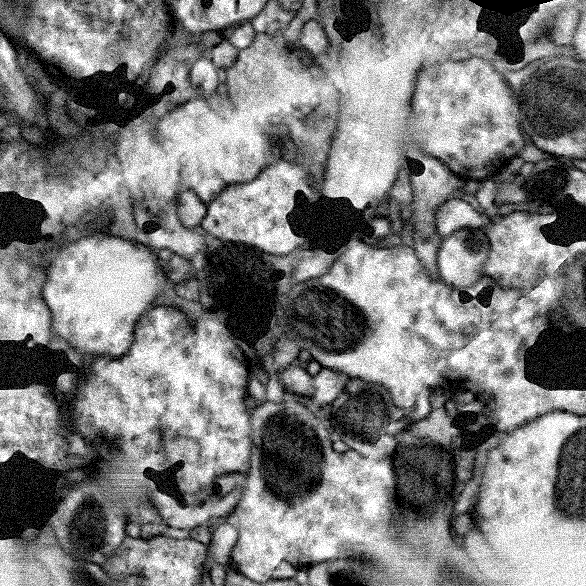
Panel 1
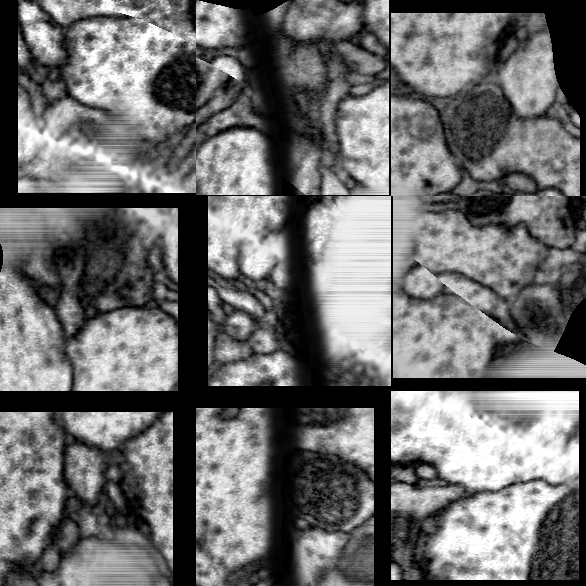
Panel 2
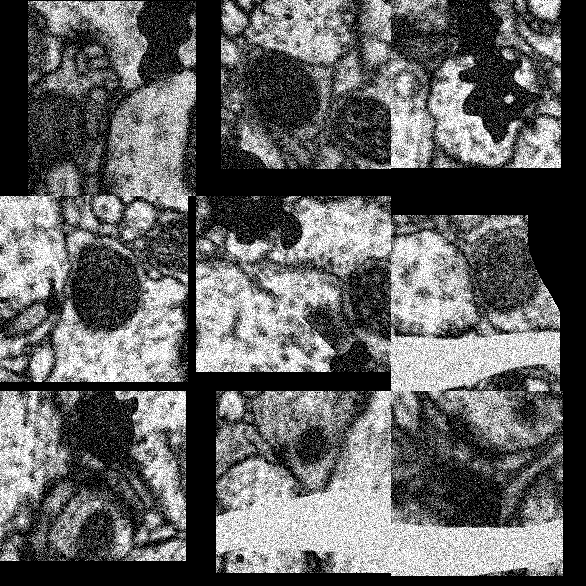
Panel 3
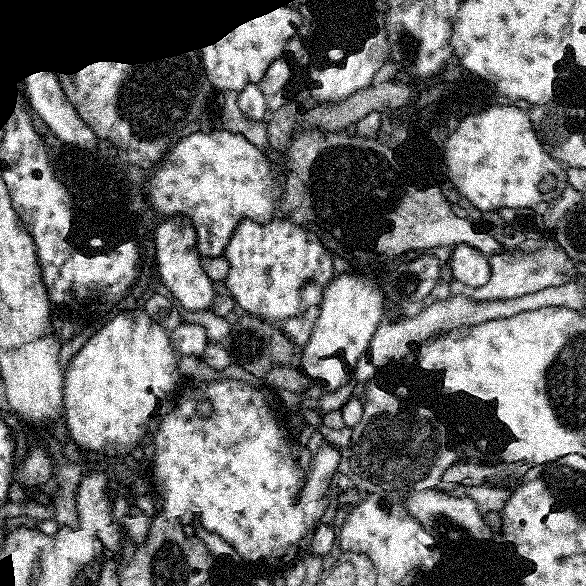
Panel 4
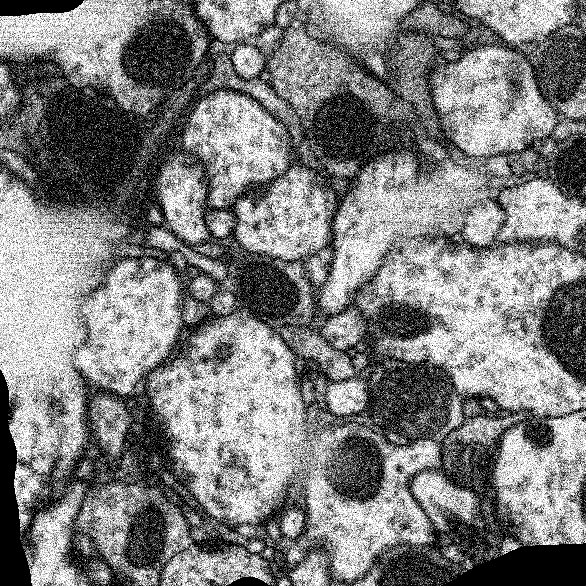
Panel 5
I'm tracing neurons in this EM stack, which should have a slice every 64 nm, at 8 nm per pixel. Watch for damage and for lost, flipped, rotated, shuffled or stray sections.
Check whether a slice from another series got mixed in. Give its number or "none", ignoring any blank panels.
none

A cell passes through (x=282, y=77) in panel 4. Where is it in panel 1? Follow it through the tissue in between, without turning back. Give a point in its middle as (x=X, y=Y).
(x=224, y=56)

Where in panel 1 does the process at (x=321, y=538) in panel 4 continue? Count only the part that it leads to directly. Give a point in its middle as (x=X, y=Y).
(x=222, y=543)

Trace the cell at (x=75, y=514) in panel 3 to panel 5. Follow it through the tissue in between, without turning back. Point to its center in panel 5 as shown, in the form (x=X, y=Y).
(x=137, y=530)

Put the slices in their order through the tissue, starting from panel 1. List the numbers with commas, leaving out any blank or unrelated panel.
1, 3, 2, 5, 4

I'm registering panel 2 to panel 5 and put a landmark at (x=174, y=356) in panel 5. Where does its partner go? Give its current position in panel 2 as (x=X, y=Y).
(x=159, y=420)

